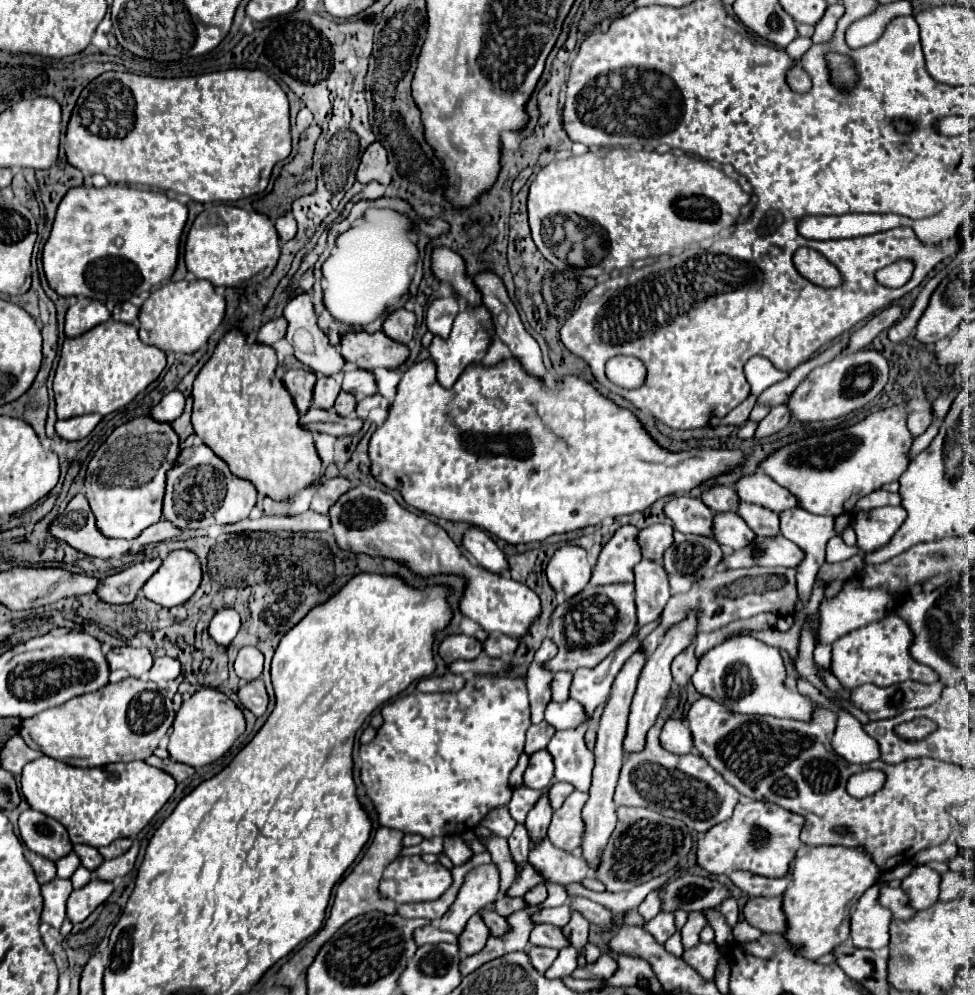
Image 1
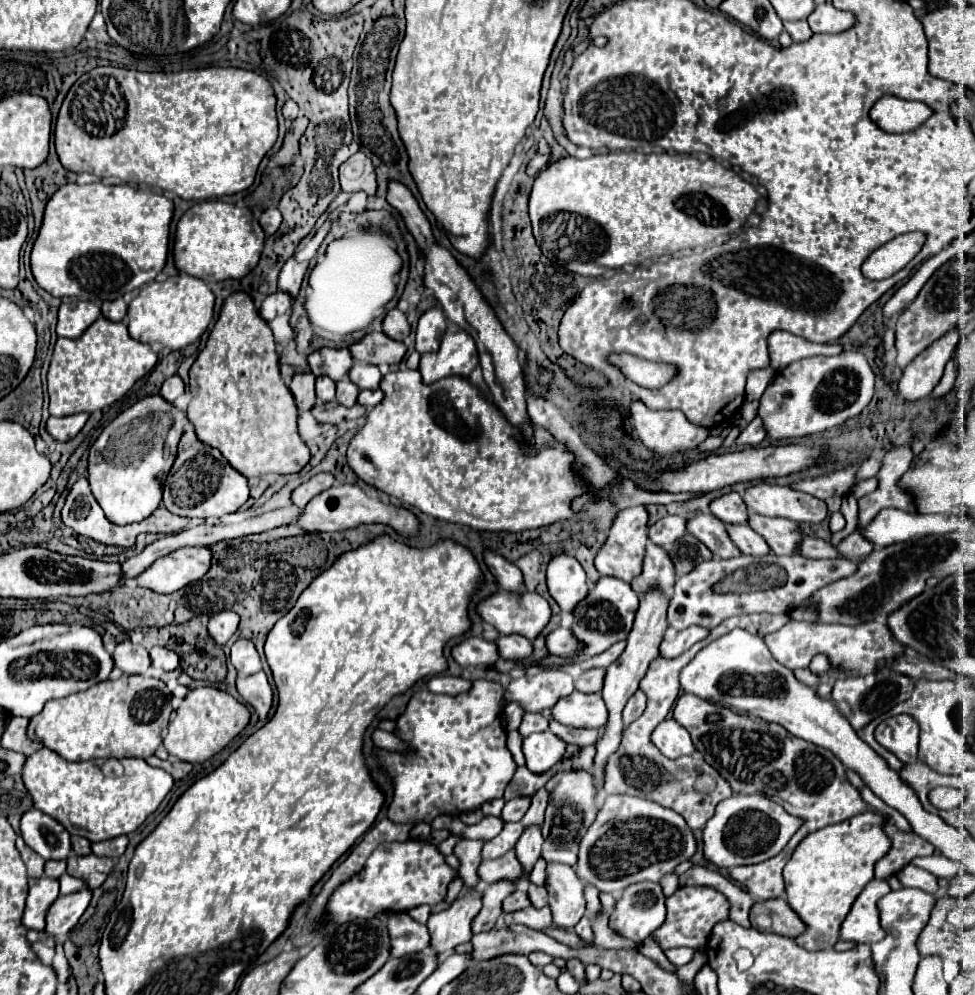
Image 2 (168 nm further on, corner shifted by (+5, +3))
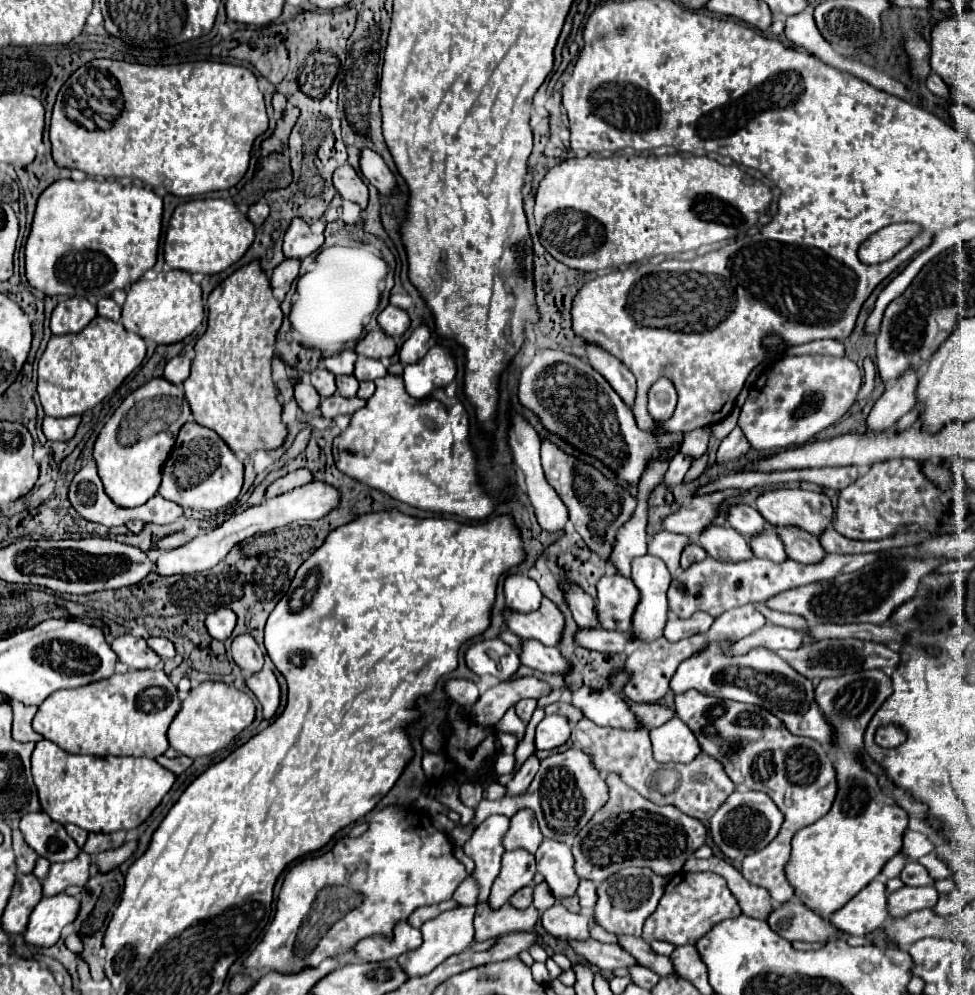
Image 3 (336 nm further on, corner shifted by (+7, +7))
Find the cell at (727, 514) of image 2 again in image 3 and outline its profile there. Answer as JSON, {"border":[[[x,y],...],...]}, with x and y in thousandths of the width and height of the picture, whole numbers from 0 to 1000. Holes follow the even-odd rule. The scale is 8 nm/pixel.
{"border":[[[768,508],[748,510],[746,524],[754,534],[758,534],[764,540],[772,540],[785,532],[785,524],[783,524],[781,516],[776,516],[776,512],[772,512]]]}

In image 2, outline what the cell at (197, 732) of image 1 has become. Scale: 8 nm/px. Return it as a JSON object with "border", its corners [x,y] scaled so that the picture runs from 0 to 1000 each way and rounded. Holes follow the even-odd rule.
{"border":[[[204,690],[192,696],[190,705],[182,713],[177,727],[171,731],[167,741],[167,749],[171,751],[173,759],[192,765],[192,767],[206,767],[221,757],[225,757],[241,739],[245,739],[255,727],[255,713],[235,696],[221,692],[221,690]]]}

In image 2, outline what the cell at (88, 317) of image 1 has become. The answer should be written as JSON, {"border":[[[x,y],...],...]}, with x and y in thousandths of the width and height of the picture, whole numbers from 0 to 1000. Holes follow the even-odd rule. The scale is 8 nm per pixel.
{"border":[[[79,303],[79,305],[65,305],[61,309],[61,323],[58,323],[58,337],[79,341],[85,333],[104,317],[104,311],[93,303]]]}

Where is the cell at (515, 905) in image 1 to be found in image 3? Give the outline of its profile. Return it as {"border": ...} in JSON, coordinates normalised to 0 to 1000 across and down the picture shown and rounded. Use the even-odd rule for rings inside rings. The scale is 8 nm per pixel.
{"border":[[[536,891],[536,893],[532,893],[524,904],[522,904],[522,908],[526,910],[526,912],[530,912],[530,914],[538,914],[538,912],[543,912],[545,908],[547,908],[547,891]]]}

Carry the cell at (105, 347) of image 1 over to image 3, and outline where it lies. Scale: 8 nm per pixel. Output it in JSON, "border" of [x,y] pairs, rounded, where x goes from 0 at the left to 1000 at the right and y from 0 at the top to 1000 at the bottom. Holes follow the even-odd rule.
{"border":[[[97,319],[85,333],[73,337],[54,337],[40,361],[38,395],[46,417],[69,419],[83,417],[114,397],[126,381],[138,373],[151,357],[151,347],[138,335],[132,335],[122,323]]]}

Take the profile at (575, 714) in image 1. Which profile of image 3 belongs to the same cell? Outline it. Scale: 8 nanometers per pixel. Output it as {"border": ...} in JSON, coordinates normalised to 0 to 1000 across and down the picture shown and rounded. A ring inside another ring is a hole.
{"border":[[[598,688],[586,696],[586,709],[616,731],[655,731],[651,719],[643,713],[643,705],[627,692],[606,692]]]}

